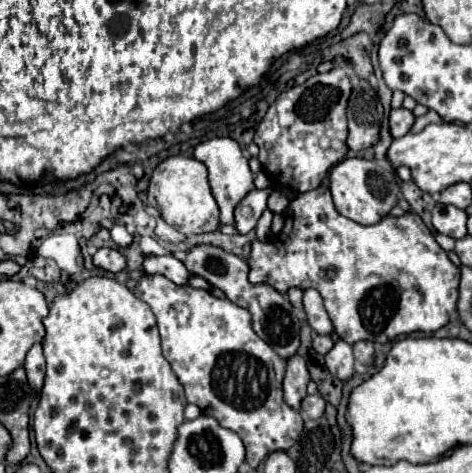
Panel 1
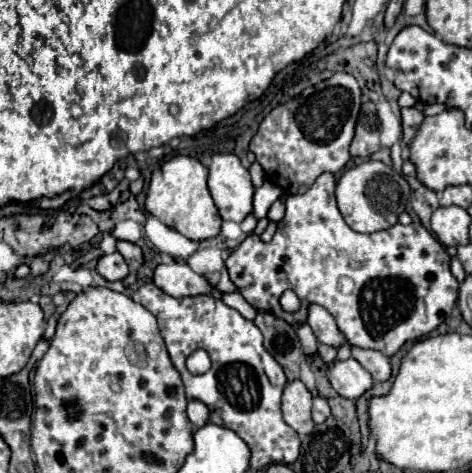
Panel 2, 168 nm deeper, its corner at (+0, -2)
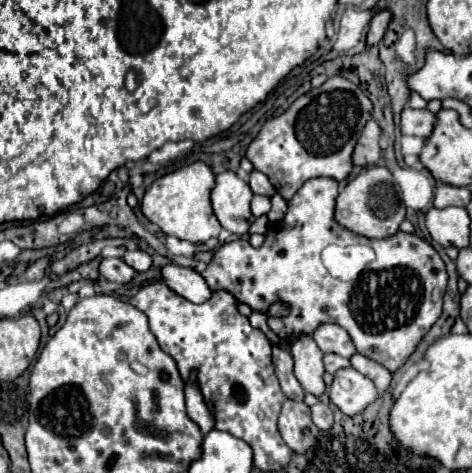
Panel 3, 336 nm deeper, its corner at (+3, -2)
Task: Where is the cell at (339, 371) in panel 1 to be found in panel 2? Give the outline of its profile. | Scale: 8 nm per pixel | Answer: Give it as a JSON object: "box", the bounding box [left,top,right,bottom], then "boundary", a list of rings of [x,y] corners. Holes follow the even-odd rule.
{"box":[327,360,373,398],"boundary":[[[333,360],[327,368],[331,386],[345,398],[359,398],[367,388],[373,386],[371,374],[355,360]]]}

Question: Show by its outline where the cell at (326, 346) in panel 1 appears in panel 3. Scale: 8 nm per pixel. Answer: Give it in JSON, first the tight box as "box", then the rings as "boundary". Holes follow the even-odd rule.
{"box":[324,354,350,374],"boundary":[[[326,354],[324,356],[324,364],[326,364],[326,370],[330,374],[334,374],[340,368],[348,368],[350,366],[350,360],[348,358],[342,358],[342,356],[336,356],[336,354]]]}

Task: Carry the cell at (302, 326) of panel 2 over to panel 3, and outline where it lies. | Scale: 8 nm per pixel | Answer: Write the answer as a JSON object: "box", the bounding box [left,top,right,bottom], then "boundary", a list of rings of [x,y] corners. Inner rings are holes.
{"box":[290,336,324,396],"boundary":[[[300,336],[292,348],[290,354],[294,358],[294,376],[298,378],[304,392],[310,392],[314,396],[320,396],[324,392],[324,362],[322,352],[312,336]]]}

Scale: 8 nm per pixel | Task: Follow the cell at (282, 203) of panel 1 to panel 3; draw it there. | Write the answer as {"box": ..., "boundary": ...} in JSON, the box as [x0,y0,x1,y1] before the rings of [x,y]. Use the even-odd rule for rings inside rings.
{"box":[268,194,286,222],"boundary":[[[280,194],[272,196],[272,210],[268,212],[270,222],[280,222],[284,218],[284,214],[286,214],[286,200]]]}

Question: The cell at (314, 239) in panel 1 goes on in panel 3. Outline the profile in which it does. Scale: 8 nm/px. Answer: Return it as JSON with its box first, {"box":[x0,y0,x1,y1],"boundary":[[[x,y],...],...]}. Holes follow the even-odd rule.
{"box":[202,178,448,372],"boundary":[[[312,178],[312,180],[308,180],[308,182],[296,192],[296,196],[288,202],[288,212],[286,212],[284,220],[280,220],[280,222],[276,222],[276,224],[270,226],[270,230],[266,232],[266,240],[264,240],[264,244],[262,244],[260,248],[252,248],[252,246],[250,246],[246,240],[242,240],[242,238],[238,238],[238,240],[234,240],[234,242],[230,242],[230,244],[224,244],[224,246],[220,246],[220,248],[214,252],[212,262],[206,266],[206,270],[202,272],[202,276],[204,276],[206,284],[210,286],[210,290],[226,290],[226,292],[232,292],[242,304],[248,304],[254,312],[266,314],[268,308],[270,308],[274,302],[286,304],[286,306],[290,308],[290,312],[288,312],[284,318],[268,316],[268,326],[270,326],[270,330],[276,332],[282,340],[296,340],[296,338],[300,338],[302,334],[312,336],[314,330],[316,330],[320,324],[324,324],[324,322],[338,324],[338,326],[342,326],[342,328],[352,336],[354,346],[356,346],[356,350],[358,350],[362,356],[366,356],[366,358],[370,358],[370,360],[382,364],[382,366],[388,368],[390,372],[396,372],[396,370],[408,360],[408,356],[416,350],[416,346],[418,346],[418,342],[422,340],[422,336],[424,336],[424,334],[432,328],[432,324],[440,318],[440,312],[442,312],[442,296],[444,296],[444,288],[446,288],[446,280],[448,280],[446,266],[444,266],[442,258],[438,256],[438,252],[436,252],[426,240],[418,238],[416,234],[398,232],[398,234],[394,234],[394,236],[390,236],[390,238],[384,238],[384,240],[364,240],[364,244],[360,242],[360,238],[358,238],[358,242],[350,242],[350,240],[352,240],[352,238],[350,238],[352,234],[348,234],[348,236],[346,236],[346,242],[344,242],[342,232],[350,232],[350,230],[344,230],[344,228],[334,220],[334,202],[336,202],[336,196],[338,196],[338,182],[336,182],[336,180],[332,180],[332,178]]]}

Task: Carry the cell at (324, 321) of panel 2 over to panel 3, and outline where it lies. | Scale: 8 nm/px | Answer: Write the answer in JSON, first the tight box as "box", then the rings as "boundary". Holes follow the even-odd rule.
{"box":[314,324,356,358],"boundary":[[[322,324],[314,332],[314,340],[324,354],[332,352],[332,354],[338,354],[344,358],[352,358],[356,354],[356,346],[354,346],[350,334],[336,324]]]}

